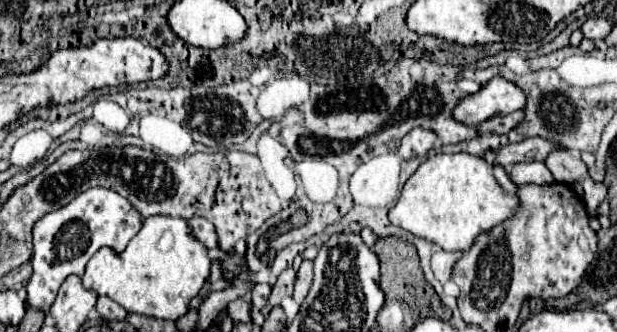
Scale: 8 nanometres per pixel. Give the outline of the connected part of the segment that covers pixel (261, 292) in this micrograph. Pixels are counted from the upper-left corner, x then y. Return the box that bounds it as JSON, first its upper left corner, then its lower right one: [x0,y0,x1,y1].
[251,283,271,313]

